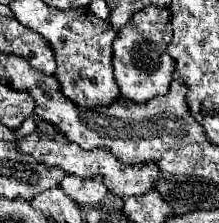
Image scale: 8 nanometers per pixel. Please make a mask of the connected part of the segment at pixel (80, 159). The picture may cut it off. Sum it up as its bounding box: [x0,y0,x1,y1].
[16,131,162,199]

